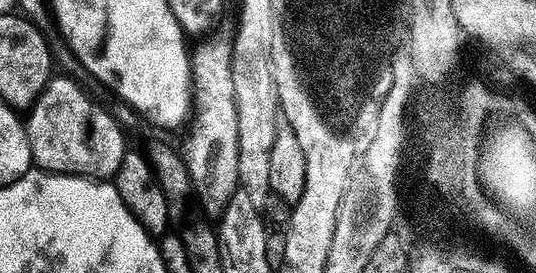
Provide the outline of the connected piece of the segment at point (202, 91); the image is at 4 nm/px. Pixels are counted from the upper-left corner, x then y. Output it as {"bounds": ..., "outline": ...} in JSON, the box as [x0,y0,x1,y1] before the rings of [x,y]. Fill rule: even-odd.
{"bounds":[181,37,240,220],"outline":[[[230,37],[212,38],[202,41],[192,53],[194,116],[181,151],[206,217],[217,220],[226,210],[231,196],[240,189],[240,128],[232,69],[234,43]]]}

